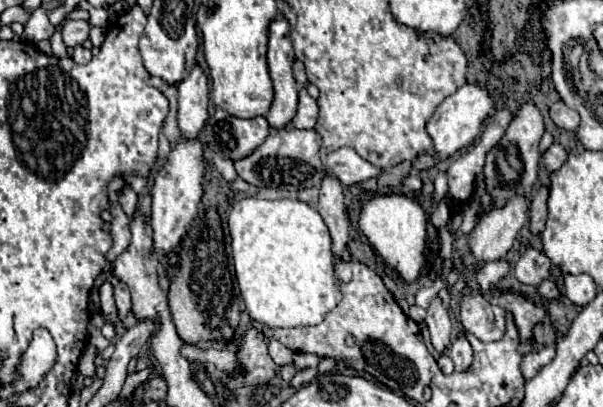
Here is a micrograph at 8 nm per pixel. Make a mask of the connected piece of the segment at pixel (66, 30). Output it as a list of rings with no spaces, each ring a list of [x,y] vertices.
[[[74,19],[64,21],[62,23],[62,37],[64,37],[66,47],[80,45],[88,37],[88,29],[90,29],[90,25],[86,21],[74,21]]]

